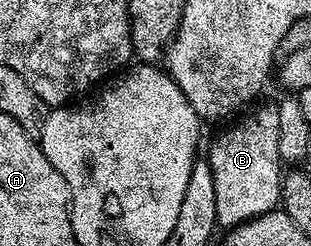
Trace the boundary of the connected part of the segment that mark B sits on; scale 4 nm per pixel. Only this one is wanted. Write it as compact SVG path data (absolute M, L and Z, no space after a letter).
M272 102L249 114L244 113L243 118L214 140L209 150L207 161L213 172L220 227L234 228L257 215L267 214L276 209L282 199L283 161L279 152L278 110L278 105Z

